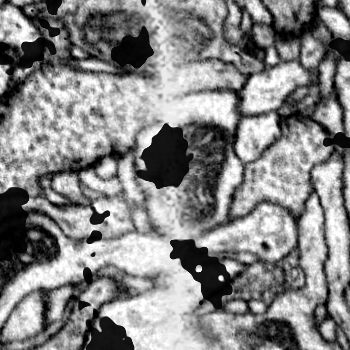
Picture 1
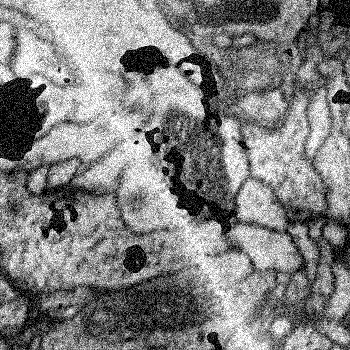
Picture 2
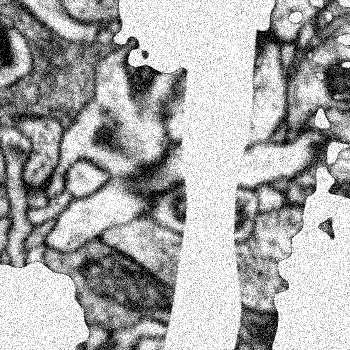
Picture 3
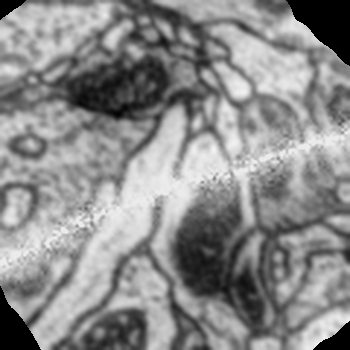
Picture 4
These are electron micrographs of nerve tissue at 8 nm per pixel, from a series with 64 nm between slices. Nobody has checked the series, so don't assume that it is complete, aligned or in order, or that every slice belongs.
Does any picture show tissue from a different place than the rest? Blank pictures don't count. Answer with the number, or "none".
none

